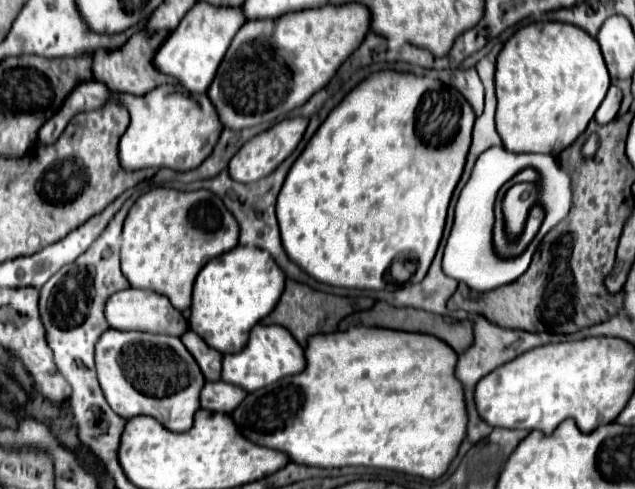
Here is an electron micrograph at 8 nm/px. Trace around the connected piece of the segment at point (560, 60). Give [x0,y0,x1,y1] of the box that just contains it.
[496,21,610,155]

